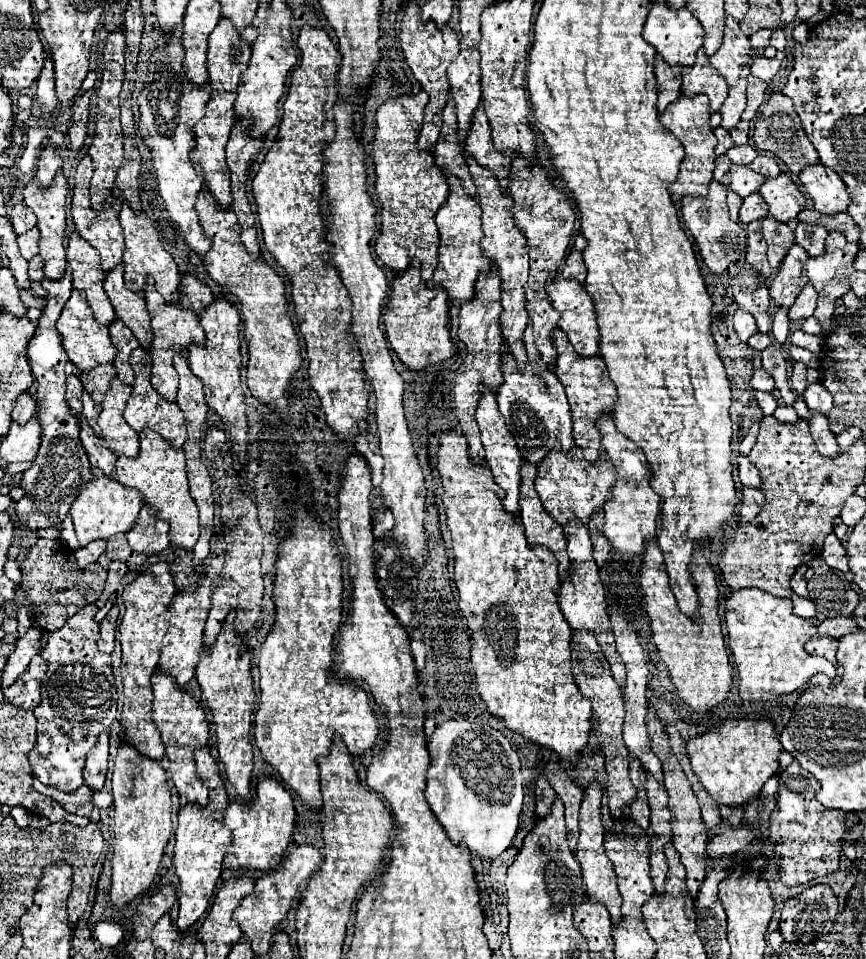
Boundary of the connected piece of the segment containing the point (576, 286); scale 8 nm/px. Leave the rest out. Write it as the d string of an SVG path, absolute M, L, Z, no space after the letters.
M556 279L546 287L556 311L560 311L560 329L582 357L598 355L598 327L590 295L578 281Z

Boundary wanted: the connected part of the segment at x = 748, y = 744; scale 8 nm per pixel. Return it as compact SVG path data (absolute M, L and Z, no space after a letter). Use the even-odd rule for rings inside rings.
M724 719L718 729L708 731L700 737L690 739L690 763L692 771L696 773L698 781L704 785L708 795L718 805L728 807L740 807L746 803L752 803L760 797L764 783L778 773L778 755L782 751L778 733L770 721L748 721L748 719Z

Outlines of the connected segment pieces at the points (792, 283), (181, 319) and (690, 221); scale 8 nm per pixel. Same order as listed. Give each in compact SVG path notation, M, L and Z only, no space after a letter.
M798 243L792 245L788 255L784 257L782 265L776 271L776 277L770 285L770 297L780 307L790 307L802 287L808 283L808 277L804 277L804 265L808 261L808 253Z
M148 279L148 285L144 289L144 295L146 295L146 307L148 307L148 313L150 313L150 327L152 327L152 333L154 333L154 341L152 341L152 347L150 347L150 357L152 357L152 387L166 399L166 401L176 401L176 391L178 391L178 373L172 365L172 359L180 353L184 353L190 343L196 343L196 345L204 345L204 329L200 325L200 319L198 315L194 315L192 311L188 309L182 309L180 305L168 305L164 303L162 295L156 291L154 287L154 279Z
M718 181L710 183L710 191L706 197L684 197L682 199L682 219L688 231L692 233L706 267L712 273L724 273L728 265L736 263L746 253L746 229L742 223L734 223L728 217L726 189Z

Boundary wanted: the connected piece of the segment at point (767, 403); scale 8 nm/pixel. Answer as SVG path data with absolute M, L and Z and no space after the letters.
M756 391L756 401L758 401L758 407L762 409L764 415L772 415L772 413L776 411L776 407L778 407L776 399L774 399L772 395L768 395L768 393L760 393L760 391Z

